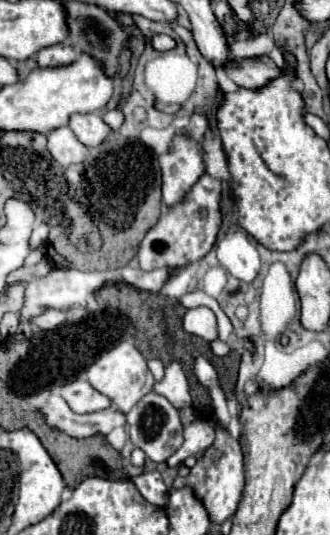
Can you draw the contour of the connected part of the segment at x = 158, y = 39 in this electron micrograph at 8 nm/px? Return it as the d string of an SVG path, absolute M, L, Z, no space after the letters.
M154 34L154 36L150 38L150 44L152 44L152 48L158 50L158 52L168 52L168 50L176 48L176 40L174 40L172 36L168 36L168 34Z

